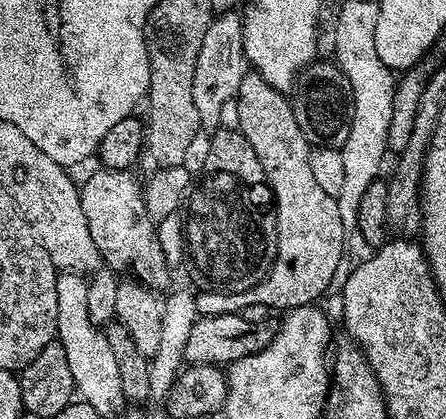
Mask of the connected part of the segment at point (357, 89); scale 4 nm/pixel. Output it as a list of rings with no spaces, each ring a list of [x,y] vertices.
[[[343,49],[335,53],[335,61],[349,79],[354,99],[349,137],[339,148],[343,157],[344,182],[336,201],[341,218],[343,245],[341,260],[336,270],[333,271],[333,279],[330,280],[328,289],[330,296],[337,297],[347,288],[349,277],[353,275],[354,271],[357,271],[362,264],[367,263],[374,253],[374,248],[365,241],[365,237],[358,229],[358,215],[361,200],[369,185],[380,178],[379,171],[384,157],[387,157],[388,154],[388,131],[397,79],[394,72],[380,62],[379,57],[375,58],[375,61],[371,61],[371,81],[363,81],[363,77],[350,77],[351,69],[347,69],[347,53],[343,53]]]

